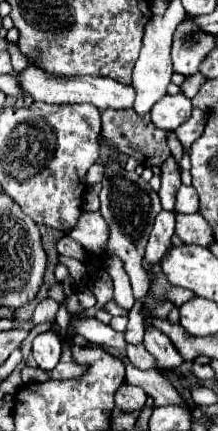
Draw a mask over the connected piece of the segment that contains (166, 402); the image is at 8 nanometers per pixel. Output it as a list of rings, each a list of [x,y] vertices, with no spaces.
[[[99,345],[106,350],[106,352],[120,358],[124,362],[126,374],[128,374],[128,384],[136,384],[140,386],[146,394],[150,394],[154,398],[156,406],[182,406],[188,408],[188,404],[182,400],[182,396],[176,392],[176,388],[170,384],[170,380],[160,372],[160,370],[148,370],[142,372],[138,368],[134,368],[127,357],[122,356],[118,350],[112,347]]]

